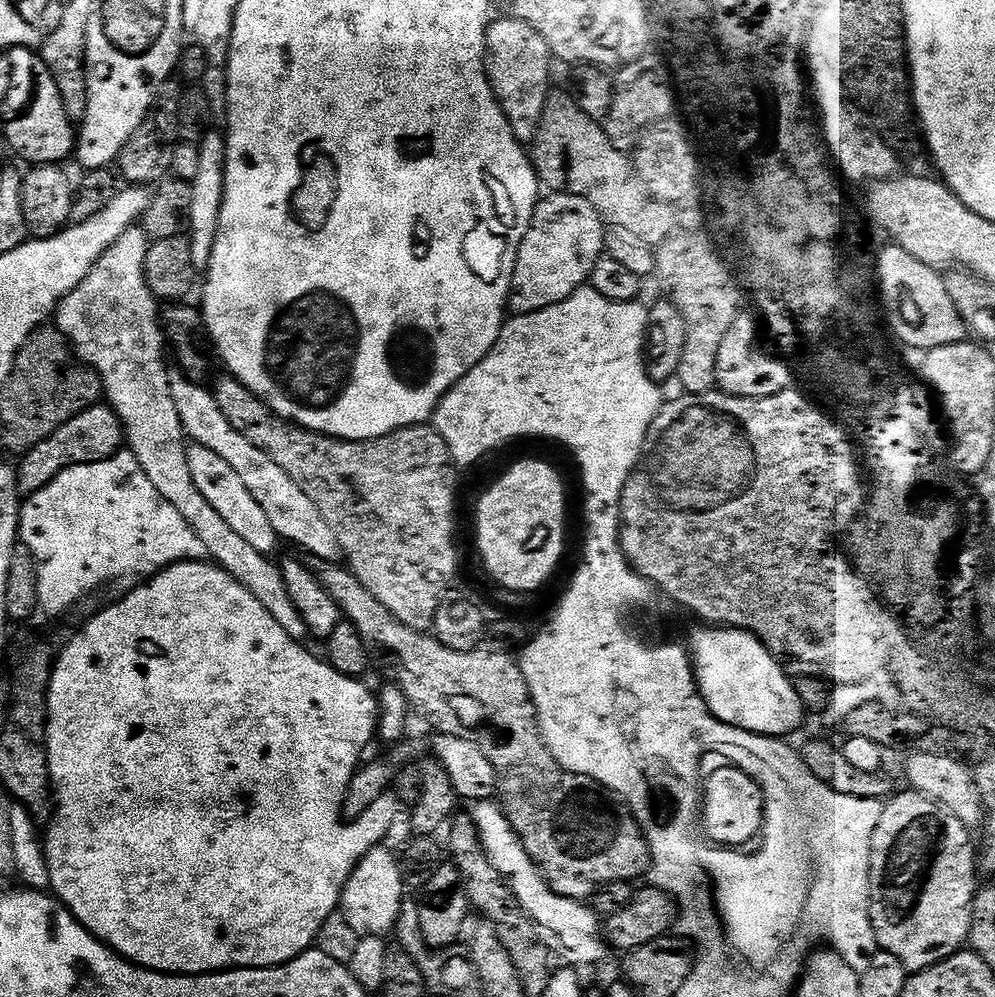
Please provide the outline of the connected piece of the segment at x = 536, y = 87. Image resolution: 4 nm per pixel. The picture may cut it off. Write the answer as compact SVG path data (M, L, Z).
M505 18L493 19L488 25L486 71L500 109L512 127L512 133L521 142L531 142L540 129L540 119L550 95L548 79L552 76L554 57L546 46L546 38L526 26L526 22Z

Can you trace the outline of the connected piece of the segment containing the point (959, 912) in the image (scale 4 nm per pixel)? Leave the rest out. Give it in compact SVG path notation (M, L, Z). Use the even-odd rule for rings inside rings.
M905 790L905 792L898 793L896 797L894 796L884 804L882 818L878 818L878 826L874 830L872 849L870 850L870 894L868 895L870 910L868 913L870 914L872 929L876 935L877 945L883 951L894 954L894 958L898 958L898 962L902 962L902 966L906 966L909 973L915 974L930 966L940 964L965 947L972 930L972 906L978 891L978 883L976 884L978 852L974 844L972 848L972 840L968 837L971 836L968 827L962 822L958 822L958 818L954 818L954 814L950 814L946 809L940 807L935 800L931 800L929 796L923 796L920 792L911 790Z

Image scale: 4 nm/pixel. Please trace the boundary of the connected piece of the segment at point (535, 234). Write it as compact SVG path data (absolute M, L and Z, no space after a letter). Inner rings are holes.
M554 192L537 200L532 221L518 250L507 307L515 315L529 316L561 304L579 288L585 287L592 279L594 262L605 255L605 235L603 218L586 198Z

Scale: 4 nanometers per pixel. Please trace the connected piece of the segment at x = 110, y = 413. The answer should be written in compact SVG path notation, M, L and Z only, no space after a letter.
M101 402L93 408L82 410L82 414L70 418L70 422L66 422L66 426L58 426L58 430L54 430L54 434L50 434L50 438L38 442L38 446L23 453L19 457L20 464L18 463L16 468L16 481L21 493L40 492L67 468L109 460L110 457L121 451L125 444L124 428L120 425L120 419L107 403Z

